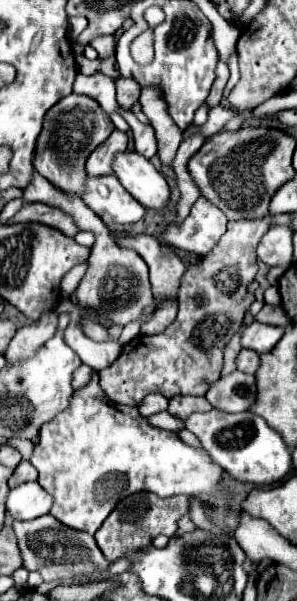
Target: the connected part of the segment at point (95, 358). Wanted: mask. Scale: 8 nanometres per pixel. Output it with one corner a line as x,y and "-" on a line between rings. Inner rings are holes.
70,322
64,336
66,336
68,346
72,346
78,352
80,360
84,364
88,364
90,368
94,368
96,372
110,366
112,362
116,362
118,354
122,352
122,346
118,342
100,342
98,344
98,342
90,340
88,336
84,336
80,322

